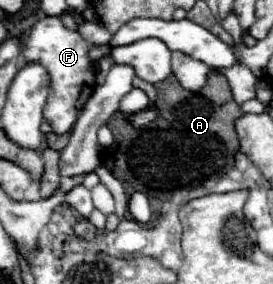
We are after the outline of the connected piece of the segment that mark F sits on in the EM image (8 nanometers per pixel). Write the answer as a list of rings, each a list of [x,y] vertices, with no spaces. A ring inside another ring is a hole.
[[[45,16],[33,24],[23,56],[27,64],[41,62],[41,66],[49,72],[51,88],[43,108],[43,118],[51,124],[55,134],[65,134],[71,130],[85,100],[95,90],[95,66],[89,62],[89,44],[75,30],[65,28],[57,16]]]

